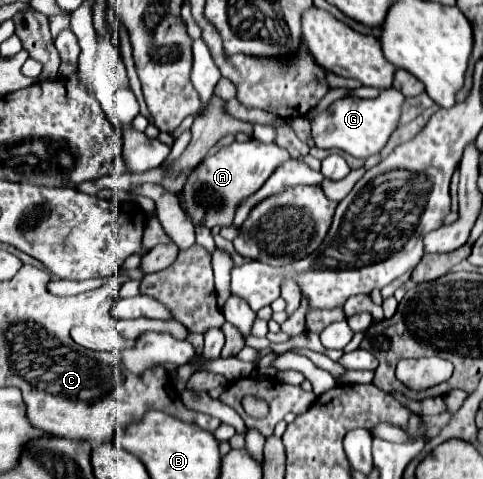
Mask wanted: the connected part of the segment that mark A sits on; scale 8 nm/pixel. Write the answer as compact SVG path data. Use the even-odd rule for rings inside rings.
M248 139L244 143L230 143L226 147L222 147L216 155L212 157L206 157L194 171L192 175L188 177L184 189L182 189L182 197L186 199L184 201L184 209L188 211L192 223L204 223L206 227L214 227L214 225L220 225L220 227L226 227L226 225L232 225L232 219L234 219L234 211L236 211L236 205L256 193L264 183L266 179L282 165L290 159L288 151L278 147L276 143L272 145L266 145L266 143L260 143L258 139ZM210 209L216 209L216 221L208 217L208 211Z

